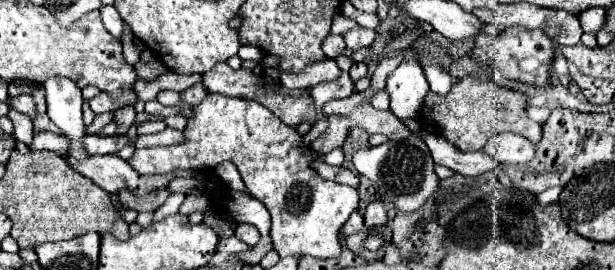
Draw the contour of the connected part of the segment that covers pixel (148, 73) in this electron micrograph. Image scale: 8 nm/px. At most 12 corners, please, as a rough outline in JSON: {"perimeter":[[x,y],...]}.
{"perimeter":[[158,60],[136,62],[138,78],[156,80],[168,68]]}

